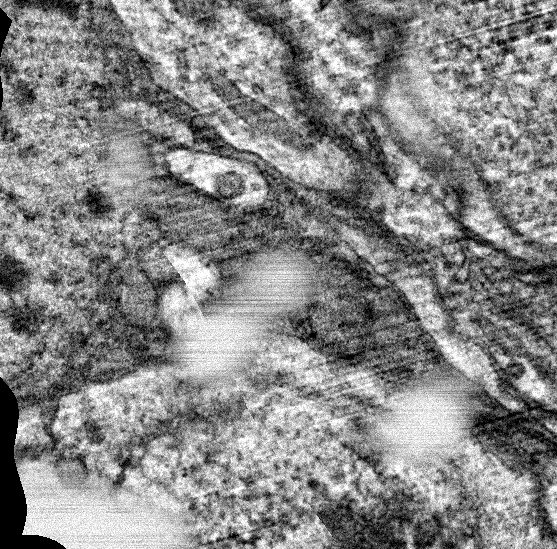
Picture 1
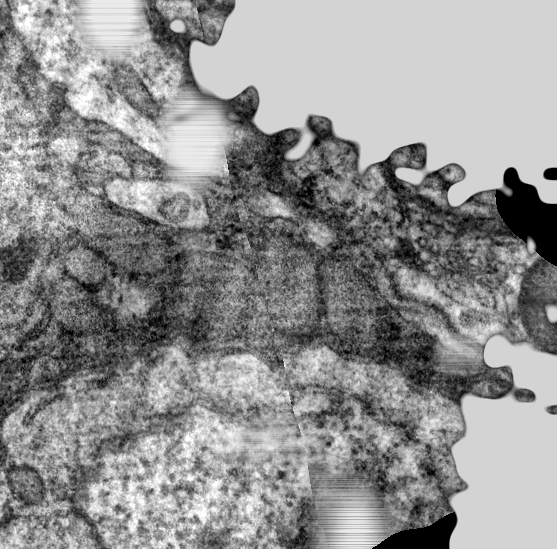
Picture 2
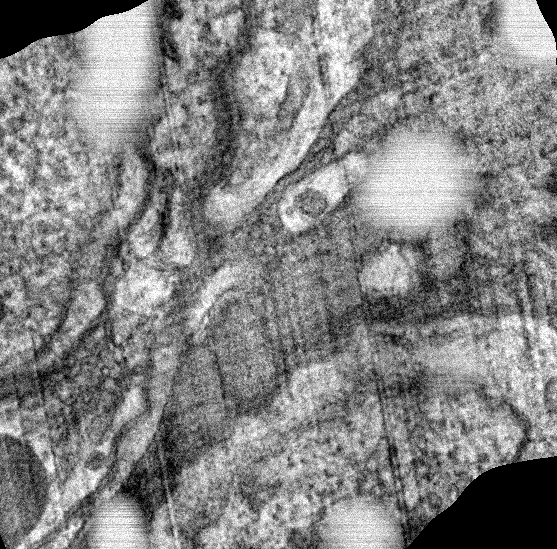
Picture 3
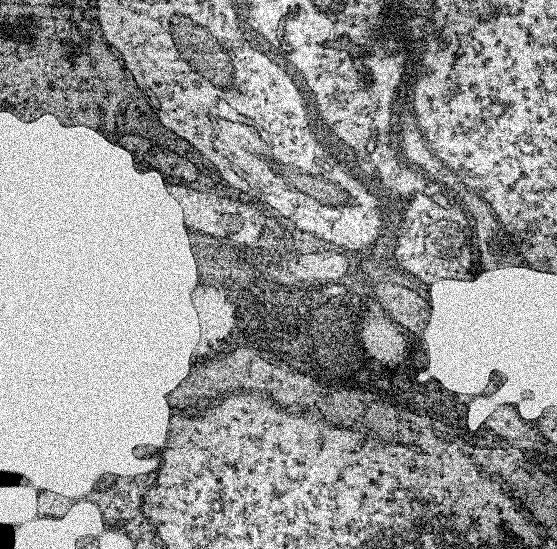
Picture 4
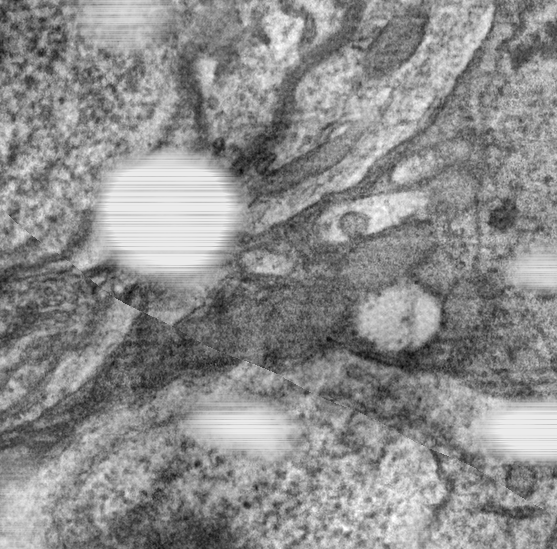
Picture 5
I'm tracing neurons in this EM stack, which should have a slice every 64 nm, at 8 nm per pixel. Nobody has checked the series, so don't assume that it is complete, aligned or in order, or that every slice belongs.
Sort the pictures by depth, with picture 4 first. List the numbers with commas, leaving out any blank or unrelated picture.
4, 5, 1, 3, 2

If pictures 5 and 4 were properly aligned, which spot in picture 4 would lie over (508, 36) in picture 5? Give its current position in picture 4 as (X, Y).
(84, 32)

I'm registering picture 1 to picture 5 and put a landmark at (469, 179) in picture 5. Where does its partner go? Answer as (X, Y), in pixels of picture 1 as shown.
(114, 133)

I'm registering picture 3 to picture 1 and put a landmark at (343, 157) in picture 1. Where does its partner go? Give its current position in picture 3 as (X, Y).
(197, 207)

